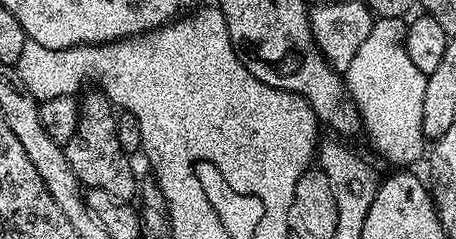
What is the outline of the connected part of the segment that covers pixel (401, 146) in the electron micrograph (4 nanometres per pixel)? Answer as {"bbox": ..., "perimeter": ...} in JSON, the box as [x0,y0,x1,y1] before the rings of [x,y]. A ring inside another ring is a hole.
{"bbox":[346,18,428,166],"perimeter":[[[379,18],[373,23],[370,34],[366,38],[366,42],[362,42],[362,47],[358,49],[358,54],[354,54],[354,62],[350,62],[346,73],[346,92],[353,104],[360,112],[360,123],[362,125],[363,135],[368,135],[368,140],[385,156],[386,159],[396,164],[394,166],[412,166],[412,163],[420,156],[420,151],[426,145],[426,137],[422,130],[422,98],[426,94],[426,82],[428,77],[422,74],[422,70],[418,70],[418,66],[414,66],[414,62],[410,62],[410,54],[406,54],[406,34],[408,33],[407,23],[401,18]]]}

